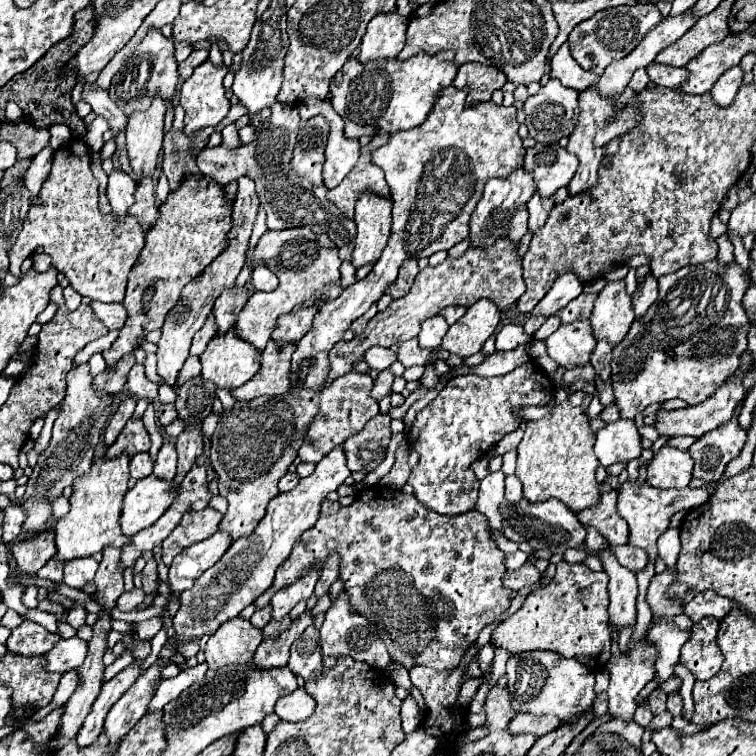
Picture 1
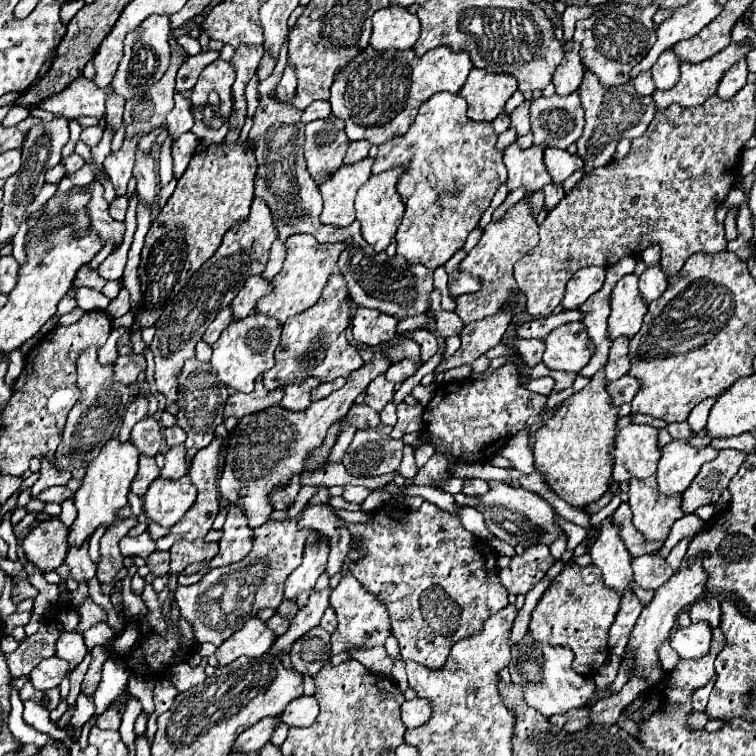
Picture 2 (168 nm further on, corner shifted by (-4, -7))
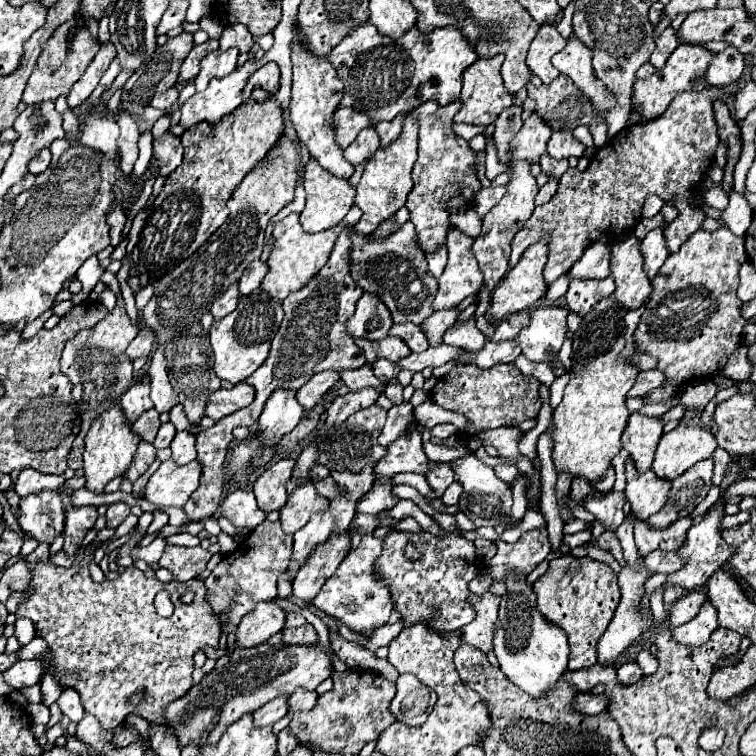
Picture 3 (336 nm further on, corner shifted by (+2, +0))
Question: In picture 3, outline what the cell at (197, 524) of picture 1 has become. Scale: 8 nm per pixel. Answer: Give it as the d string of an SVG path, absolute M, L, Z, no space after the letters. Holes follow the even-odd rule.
M165 546L165 552L159 560L161 568L167 568L175 580L179 582L187 582L191 578L195 578L201 570L205 570L207 560L211 558L211 552L195 546L195 548L187 548L187 546Z

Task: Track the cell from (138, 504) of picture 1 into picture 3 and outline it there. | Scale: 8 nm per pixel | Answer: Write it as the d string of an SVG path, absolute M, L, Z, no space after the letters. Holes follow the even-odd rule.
M173 460L161 462L159 470L149 478L145 498L155 506L185 506L191 492L197 490L201 466L197 460L177 466Z

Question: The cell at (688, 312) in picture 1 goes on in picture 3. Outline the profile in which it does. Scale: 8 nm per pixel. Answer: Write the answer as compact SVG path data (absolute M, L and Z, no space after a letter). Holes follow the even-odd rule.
M729 228L695 232L679 252L669 254L651 282L651 298L633 334L637 350L657 358L657 370L665 374L663 386L643 396L645 404L673 400L697 372L717 374L721 362L725 368L729 356L741 346L741 330L747 324L741 316L743 302L737 298L739 268L743 262L747 262L745 240Z

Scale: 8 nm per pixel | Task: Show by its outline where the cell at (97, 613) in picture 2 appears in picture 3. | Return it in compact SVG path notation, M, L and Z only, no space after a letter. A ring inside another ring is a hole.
M87 548L85 560L75 562L71 568L59 568L53 564L29 566L33 570L29 588L35 588L35 594L29 596L29 600L25 600L23 604L19 604L15 616L17 618L25 616L33 620L37 636L45 638L53 652L51 664L45 662L47 672L51 672L61 686L75 688L81 696L81 702L87 714L95 716L103 728L107 730L117 728L119 724L125 722L127 714L137 714L137 716L143 716L147 722L161 724L161 708L165 708L169 700L183 696L193 684L191 670L193 670L195 650L203 650L205 644L217 646L221 638L221 628L219 628L221 624L211 614L211 608L203 600L205 596L203 580L193 578L187 582L173 580L173 582L163 584L159 580L147 578L139 568L129 566L117 580L97 584L89 576L89 558L91 558L91 552ZM159 590L167 590L171 594L171 602L175 604L175 612L169 618L161 618L155 612L153 598ZM187 590L195 590L195 598L191 604L181 602L181 596ZM133 692L145 694L143 702L137 708L127 704Z

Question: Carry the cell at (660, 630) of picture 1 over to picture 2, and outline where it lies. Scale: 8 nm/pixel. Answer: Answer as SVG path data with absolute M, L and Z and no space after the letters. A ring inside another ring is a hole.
M691 623L685 629L677 629L671 635L671 647L679 653L683 659L699 659L709 653L713 629L709 623Z

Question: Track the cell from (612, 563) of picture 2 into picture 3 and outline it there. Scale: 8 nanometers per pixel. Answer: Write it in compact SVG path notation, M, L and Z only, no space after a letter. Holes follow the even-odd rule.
M611 490L603 498L589 498L585 502L585 508L595 516L597 522L605 526L605 530L617 532L617 528L625 520L623 504L625 504L625 494Z

